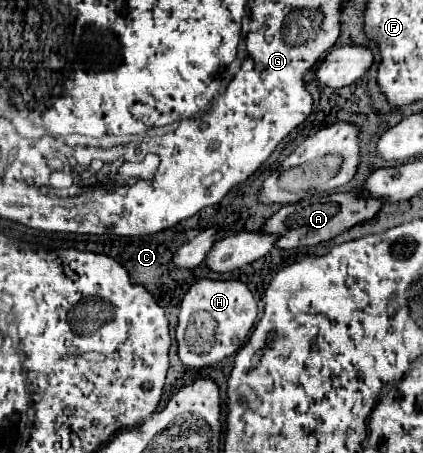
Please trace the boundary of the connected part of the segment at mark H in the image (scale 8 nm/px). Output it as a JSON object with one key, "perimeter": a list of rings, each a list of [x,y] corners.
{"perimeter":[[[198,279],[180,303],[176,343],[178,357],[190,369],[204,369],[238,353],[258,319],[258,303],[238,279]]]}

